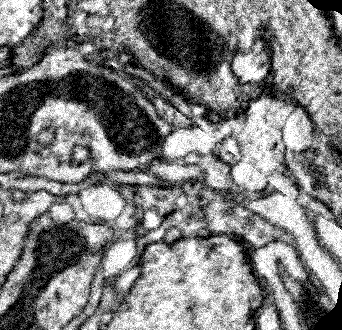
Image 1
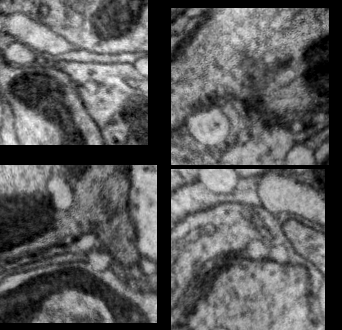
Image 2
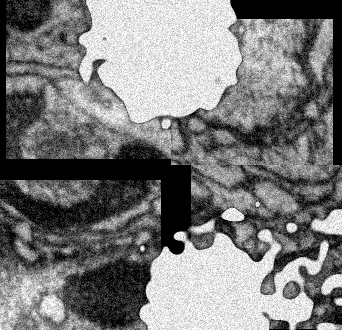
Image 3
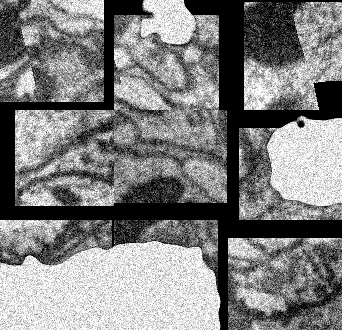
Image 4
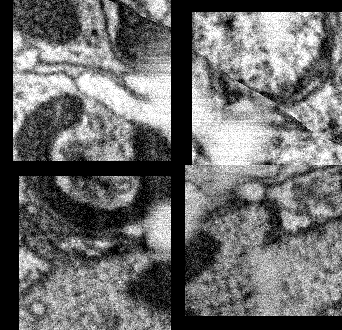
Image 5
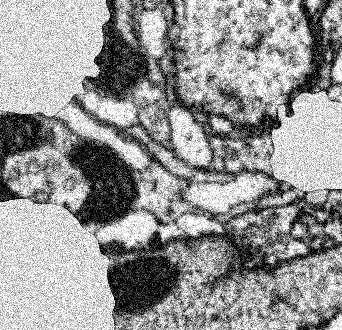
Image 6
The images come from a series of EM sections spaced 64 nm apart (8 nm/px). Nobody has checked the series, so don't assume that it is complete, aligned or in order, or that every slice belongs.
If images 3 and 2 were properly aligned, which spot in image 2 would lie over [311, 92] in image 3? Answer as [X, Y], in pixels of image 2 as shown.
[183, 323]

